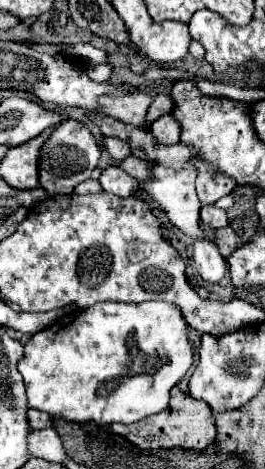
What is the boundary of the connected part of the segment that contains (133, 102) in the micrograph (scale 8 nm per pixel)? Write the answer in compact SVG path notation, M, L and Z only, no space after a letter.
M136 89L130 97L102 97L102 111L114 119L120 119L122 123L142 127L150 103L152 97Z

